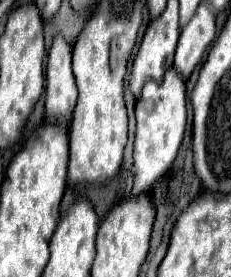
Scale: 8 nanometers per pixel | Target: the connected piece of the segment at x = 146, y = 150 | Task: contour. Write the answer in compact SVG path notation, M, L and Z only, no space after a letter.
M169 68L161 82L147 80L143 88L143 96L137 100L135 106L137 116L137 132L135 132L135 184L133 184L133 196L147 194L153 184L165 176L165 172L173 166L183 134L185 134L185 120L187 120L187 108L185 108L185 80L175 72L175 68Z

